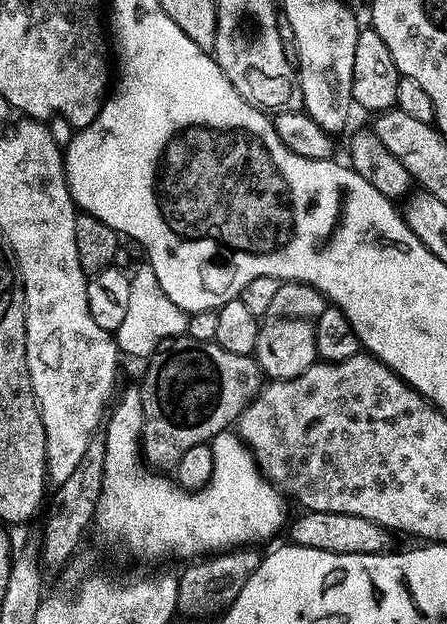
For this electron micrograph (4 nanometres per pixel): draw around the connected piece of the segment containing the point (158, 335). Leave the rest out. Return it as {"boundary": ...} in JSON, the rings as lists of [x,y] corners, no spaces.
{"boundary":[[[142,264],[131,278],[131,301],[127,304],[127,316],[123,324],[115,331],[117,349],[122,355],[130,354],[133,358],[148,359],[157,353],[170,340],[180,338],[189,329],[189,315],[177,307],[163,292],[153,267]]]}

